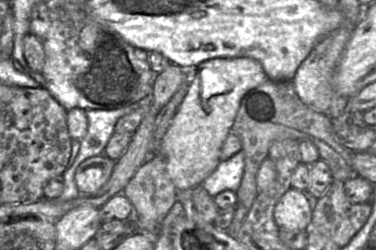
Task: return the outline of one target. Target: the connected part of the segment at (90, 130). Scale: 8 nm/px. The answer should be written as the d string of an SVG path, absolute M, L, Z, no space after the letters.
M129 103L114 109L86 108L87 127L84 136L79 139L79 150L72 164L102 154L118 119L139 106L140 103Z

